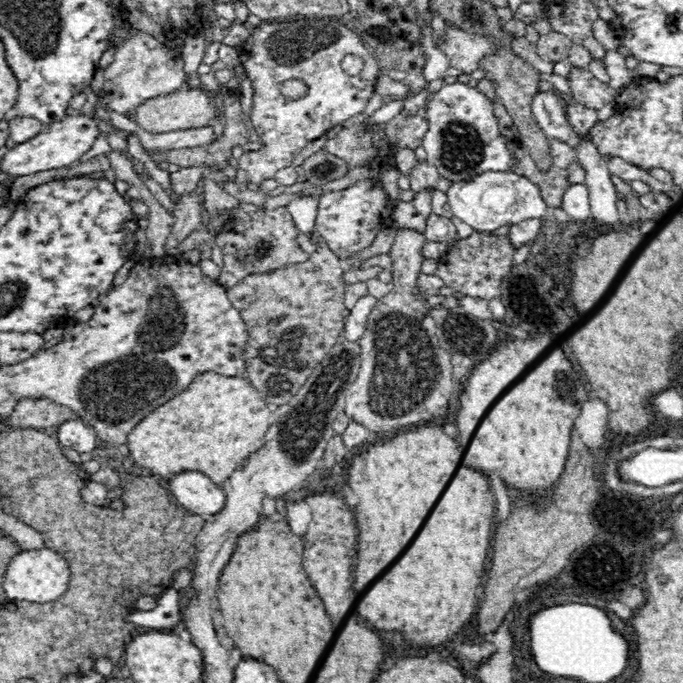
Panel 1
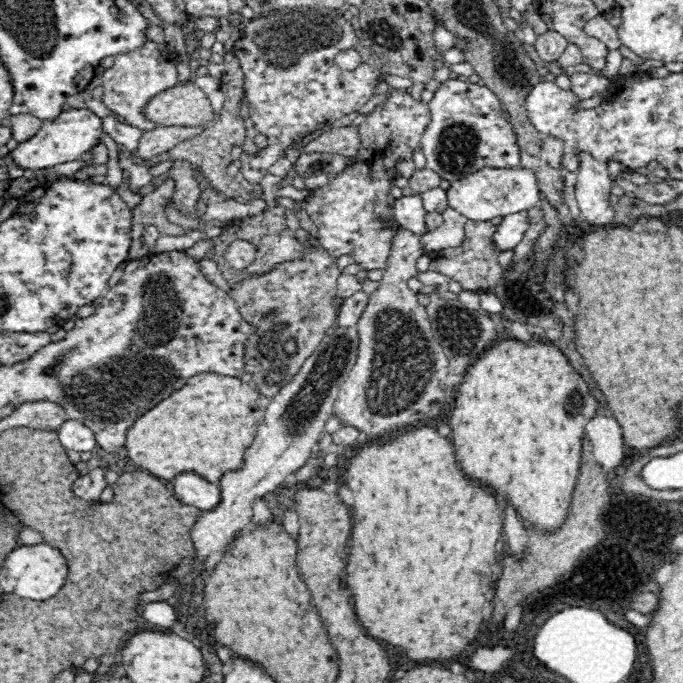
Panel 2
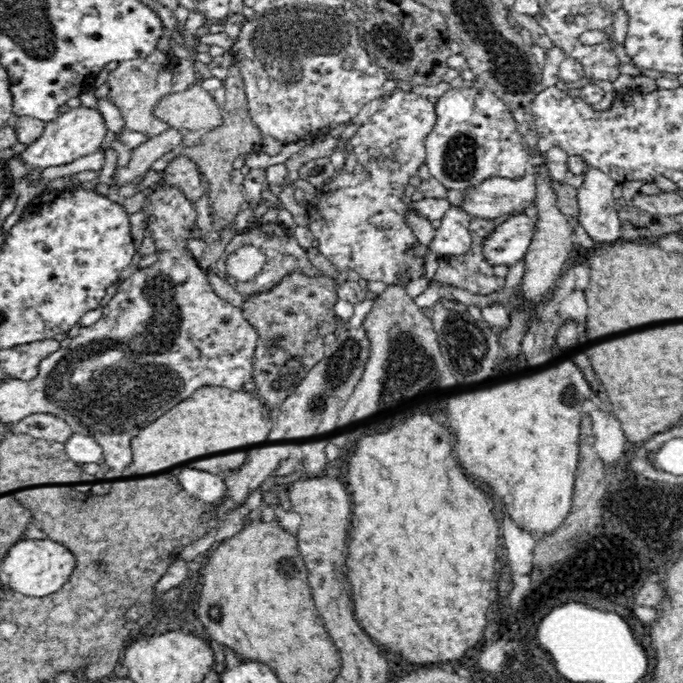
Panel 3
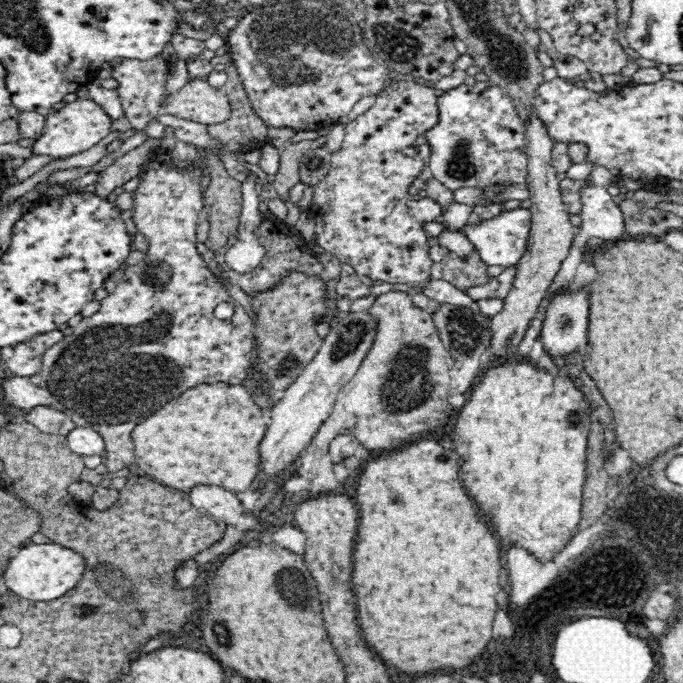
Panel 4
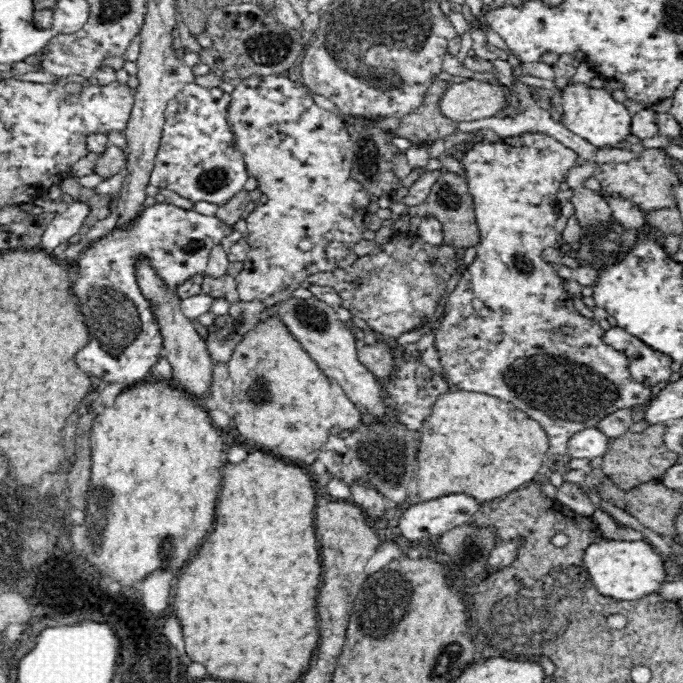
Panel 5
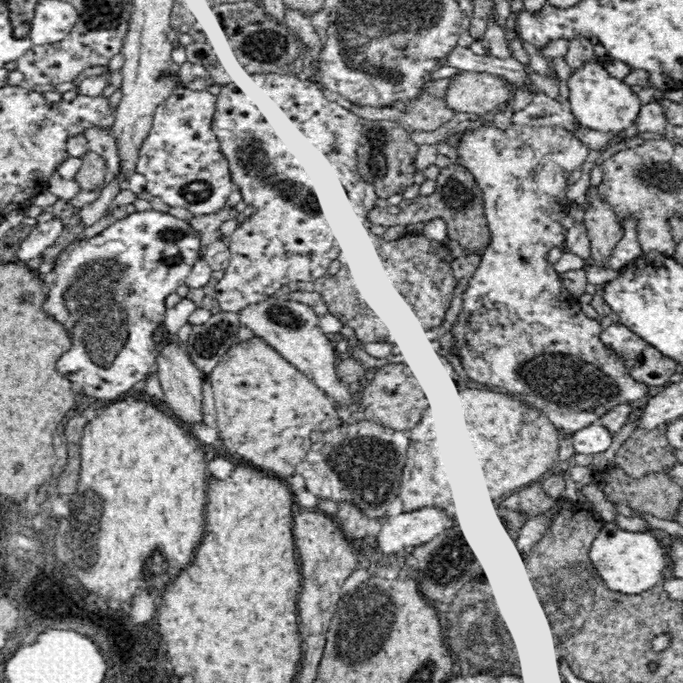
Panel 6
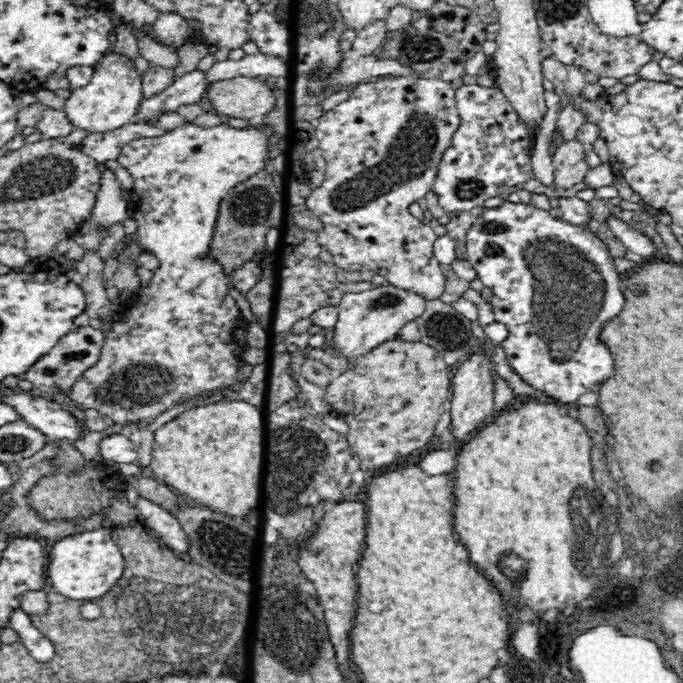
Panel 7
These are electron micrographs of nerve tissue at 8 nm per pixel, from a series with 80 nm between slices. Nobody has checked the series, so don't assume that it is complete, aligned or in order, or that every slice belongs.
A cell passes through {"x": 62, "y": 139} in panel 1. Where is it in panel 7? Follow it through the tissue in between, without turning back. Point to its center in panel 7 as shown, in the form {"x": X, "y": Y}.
{"x": 110, "y": 101}

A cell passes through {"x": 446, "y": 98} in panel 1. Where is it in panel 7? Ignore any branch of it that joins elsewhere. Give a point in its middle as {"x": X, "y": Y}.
{"x": 491, "y": 153}

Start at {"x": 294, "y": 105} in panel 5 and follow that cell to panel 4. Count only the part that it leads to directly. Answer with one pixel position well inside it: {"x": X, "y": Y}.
{"x": 366, "y": 219}

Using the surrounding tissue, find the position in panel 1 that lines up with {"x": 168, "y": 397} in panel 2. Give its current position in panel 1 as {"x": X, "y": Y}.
{"x": 174, "y": 402}

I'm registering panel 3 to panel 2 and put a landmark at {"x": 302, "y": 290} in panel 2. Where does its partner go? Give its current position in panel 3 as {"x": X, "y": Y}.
{"x": 304, "y": 298}

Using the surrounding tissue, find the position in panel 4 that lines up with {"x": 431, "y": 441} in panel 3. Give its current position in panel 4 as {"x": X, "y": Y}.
{"x": 436, "y": 459}

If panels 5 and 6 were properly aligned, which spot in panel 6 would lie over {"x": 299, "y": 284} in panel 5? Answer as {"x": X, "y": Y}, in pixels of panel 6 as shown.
{"x": 283, "y": 292}

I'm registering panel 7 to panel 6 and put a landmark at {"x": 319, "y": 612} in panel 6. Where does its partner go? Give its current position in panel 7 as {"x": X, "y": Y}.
{"x": 332, "y": 602}

